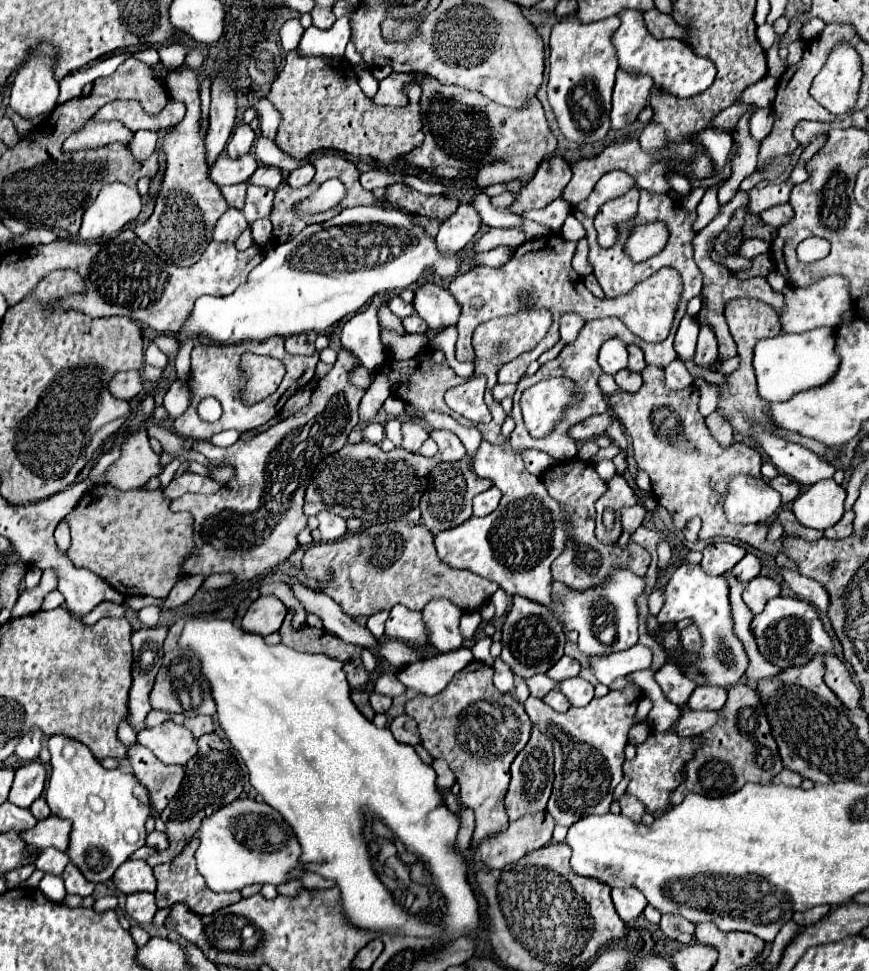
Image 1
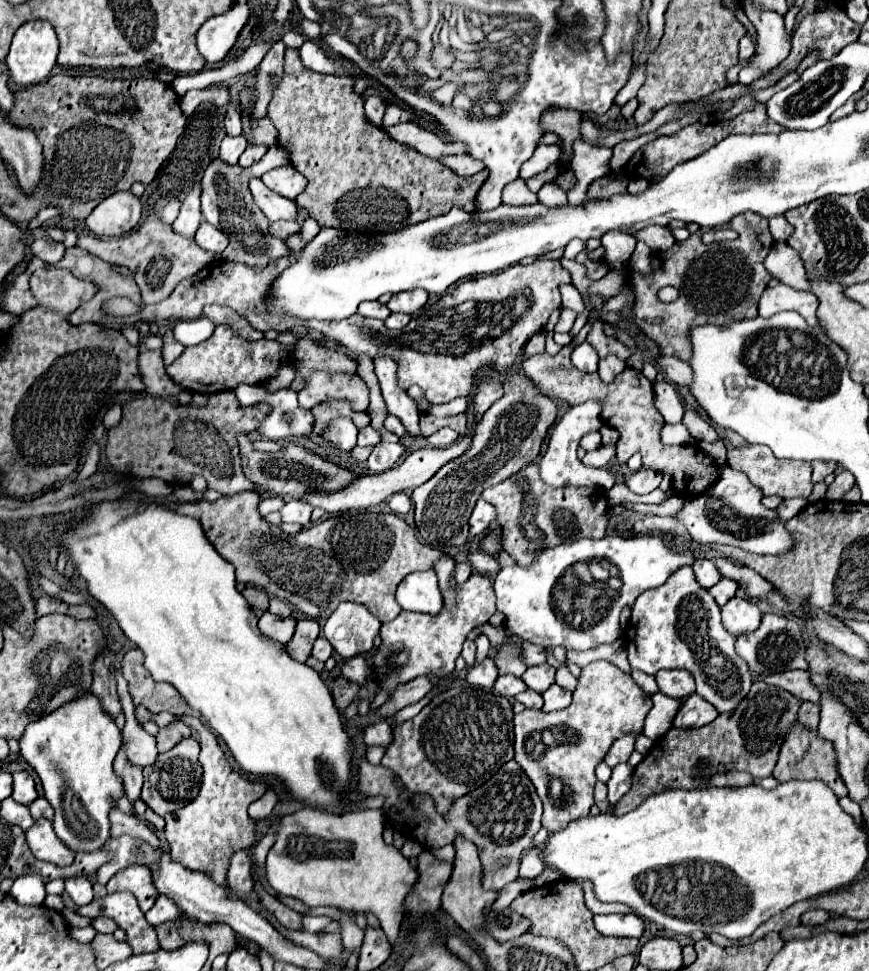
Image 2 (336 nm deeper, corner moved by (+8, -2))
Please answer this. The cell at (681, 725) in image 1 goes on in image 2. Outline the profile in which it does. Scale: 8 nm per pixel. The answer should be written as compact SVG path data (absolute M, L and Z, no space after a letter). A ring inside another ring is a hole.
M590 662L578 676L578 686L568 708L558 712L524 710L514 716L514 760L536 786L544 806L542 826L548 832L558 832L566 828L568 822L588 816L594 804L594 768L604 760L614 740L644 728L644 718L650 708L652 698L644 694L628 674L610 662Z

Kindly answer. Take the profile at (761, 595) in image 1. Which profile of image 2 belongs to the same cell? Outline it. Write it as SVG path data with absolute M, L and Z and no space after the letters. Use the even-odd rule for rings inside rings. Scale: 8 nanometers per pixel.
M732 598L722 608L722 624L734 638L754 632L760 626L760 620L762 620L760 608L748 600Z

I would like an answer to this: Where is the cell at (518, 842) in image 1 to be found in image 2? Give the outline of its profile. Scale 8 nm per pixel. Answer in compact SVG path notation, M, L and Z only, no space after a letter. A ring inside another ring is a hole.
M530 848L522 854L520 862L520 876L522 878L536 878L546 868L544 860L540 860L540 848Z

